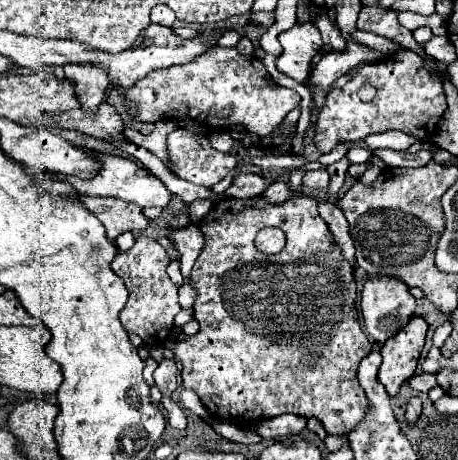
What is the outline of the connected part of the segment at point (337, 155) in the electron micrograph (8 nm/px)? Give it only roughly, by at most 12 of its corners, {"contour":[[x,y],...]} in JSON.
{"contour":[[340,144],[329,154],[318,159],[322,164],[331,165],[342,159],[350,147]]}

